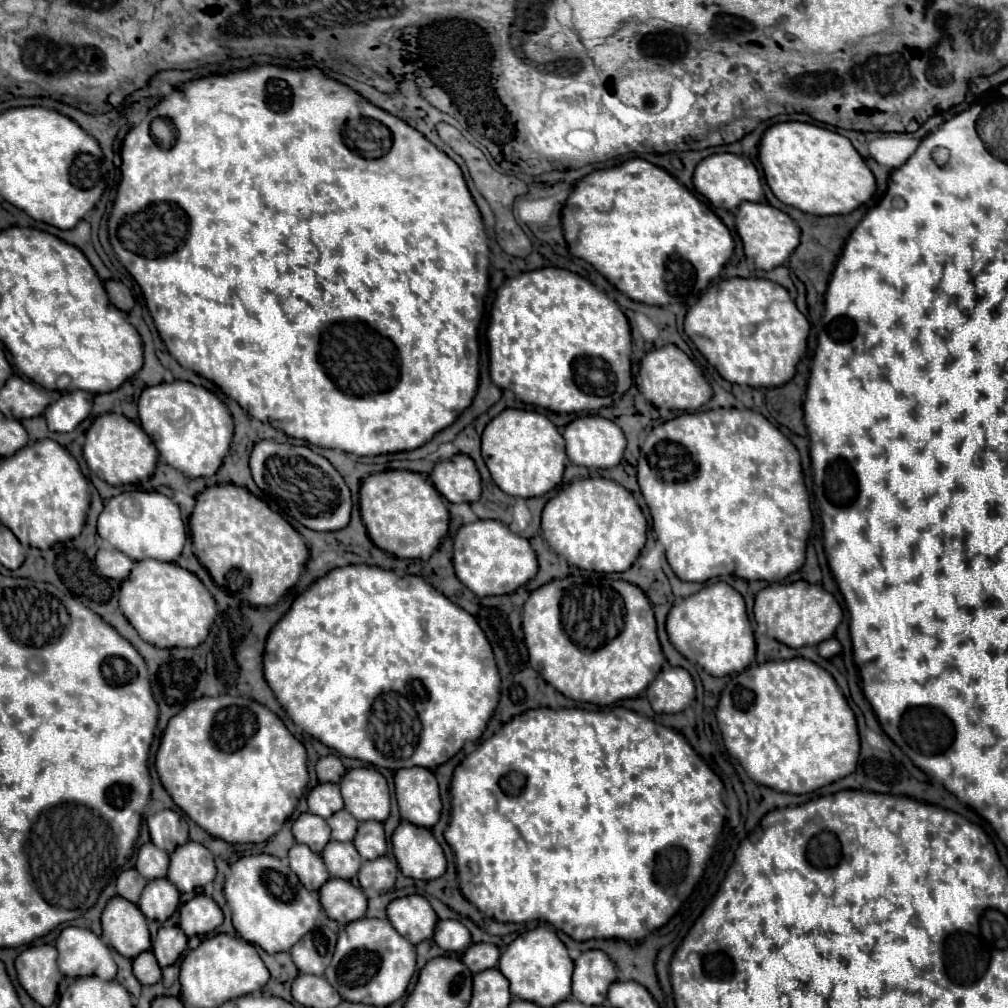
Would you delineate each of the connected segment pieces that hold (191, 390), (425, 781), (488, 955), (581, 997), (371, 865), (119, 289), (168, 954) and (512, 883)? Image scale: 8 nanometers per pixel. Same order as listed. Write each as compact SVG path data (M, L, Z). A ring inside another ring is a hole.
M190 381L146 387L138 399L138 421L154 441L160 457L188 477L210 477L230 449L234 423L226 405L208 389Z
M408 767L398 769L394 775L396 801L400 817L414 825L432 827L442 811L436 777L430 769Z
M472 943L464 951L462 961L472 973L480 973L482 969L494 967L498 963L498 957L500 957L500 951L498 951L496 945L492 945L492 943Z
M598 949L584 951L574 961L572 999L584 1005L602 1005L612 981L616 981L616 967L606 953Z
M382 855L372 861L362 863L362 869L358 871L358 883L362 889L386 891L386 889L394 887L396 875L398 875L398 863L394 859L388 859L386 855Z
M106 281L106 291L108 291L108 297L110 301L120 309L120 311L130 311L134 307L134 299L132 299L132 293L130 289L120 283L120 281Z
M172 925L172 927L160 927L158 929L152 951L154 951L160 967L172 965L182 955L184 949L186 949L186 935L182 933L180 927Z
M538 707L538 709L528 709L516 717L512 717L506 725L500 727L498 733L494 733L490 739L486 739L474 753L470 753L456 769L454 769L454 775L452 775L452 783L450 783L450 795L452 795L452 815L450 815L450 823L444 831L444 837L448 841L448 845L452 847L455 855L456 869L458 873L458 881L460 881L460 889L462 889L462 895L474 903L482 913L486 913L488 917L496 919L496 921L504 921L504 923L526 923L526 921L546 921L550 923L552 927L556 927L558 931L564 931L566 935L570 935L572 939L576 941L586 941L586 939L618 939L618 941L624 941L628 945L638 945L646 935L650 932L657 932L664 923L674 915L674 911L682 905L682 901L692 893L696 881L702 877L704 873L704 867L706 867L706 861L710 857L710 851L714 847L714 836L718 839L720 831L722 831L722 821L726 817L726 807L724 807L724 801L722 801L722 781L718 779L718 775L700 759L700 755L688 745L686 737L676 731L676 729L670 729L670 727L664 727L662 723L656 723L654 719L650 717L644 717L640 713L634 713L630 709L624 707L610 707L598 709L596 711L588 711L578 707L561 708L561 709L548 709L548 707ZM468 863L476 863L478 865L478 873L476 875L470 875L470 869L468 869Z

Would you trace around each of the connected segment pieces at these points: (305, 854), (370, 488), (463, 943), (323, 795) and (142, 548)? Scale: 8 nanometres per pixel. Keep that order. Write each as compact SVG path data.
M296 843L290 849L288 859L290 859L290 869L294 869L294 873L310 891L318 891L330 879L330 873L326 873L322 857L314 853L308 845Z
M384 471L368 475L360 487L360 513L370 539L382 551L402 557L428 561L432 551L448 533L450 515L444 497L422 473Z
M444 919L436 923L434 941L444 951L462 951L472 943L468 929L460 921L452 921L452 919Z
M318 783L308 793L308 811L314 815L328 819L332 813L336 813L342 807L344 803L340 795L340 787L336 783Z
M126 491L106 501L98 517L98 535L114 549L126 553L132 561L158 559L174 563L182 553L186 531L178 505L158 491Z

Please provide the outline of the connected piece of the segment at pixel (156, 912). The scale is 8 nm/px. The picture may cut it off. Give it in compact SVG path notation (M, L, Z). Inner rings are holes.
M154 879L142 891L140 911L148 921L166 921L178 909L180 893L168 879Z

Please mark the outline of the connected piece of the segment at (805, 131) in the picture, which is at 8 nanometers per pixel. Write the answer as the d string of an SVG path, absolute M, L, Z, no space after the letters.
M784 121L784 123L772 125L762 135L758 157L760 157L766 183L770 185L772 193L782 203L792 205L810 215L846 215L858 209L860 205L864 205L876 191L876 181L872 171L868 169L864 159L858 155L858 151L852 147L852 143L846 137L812 123Z

